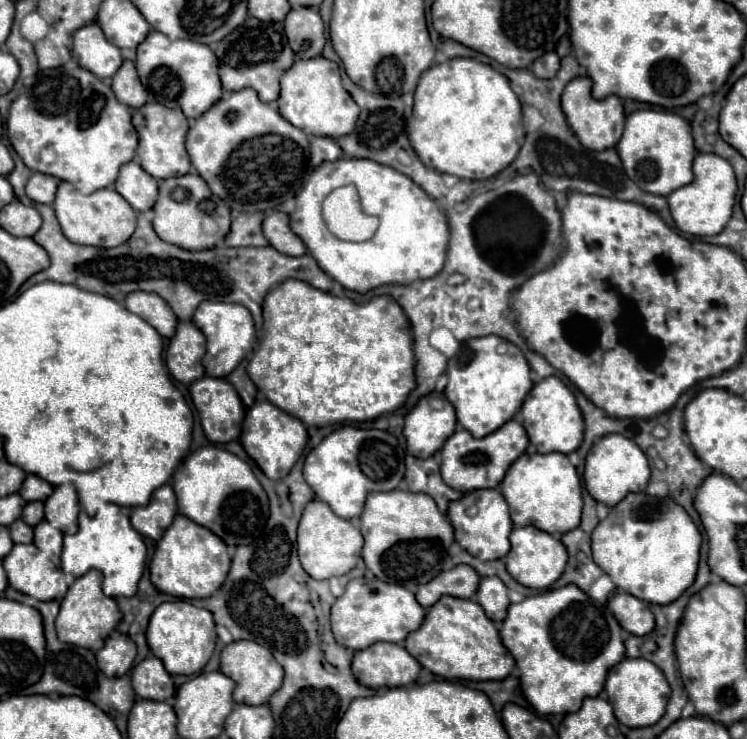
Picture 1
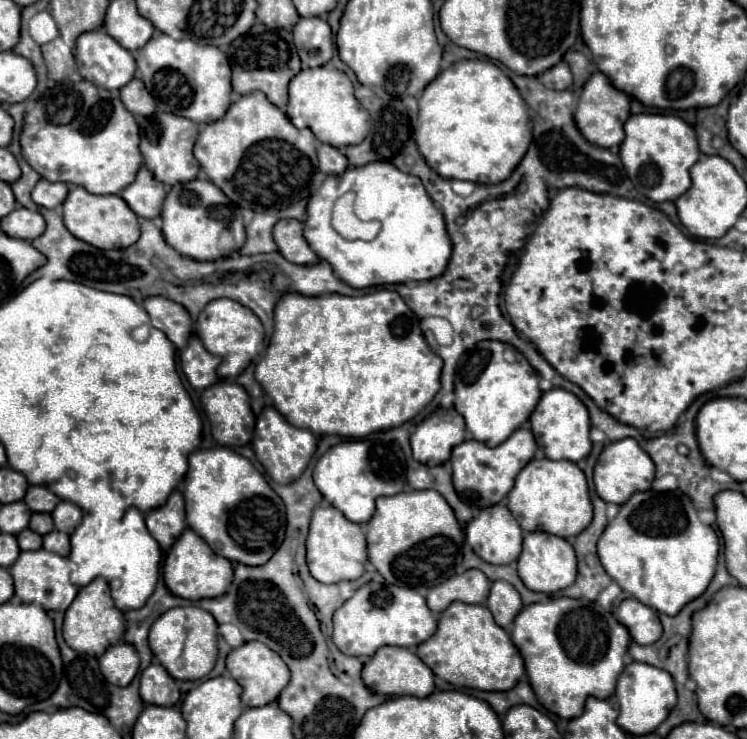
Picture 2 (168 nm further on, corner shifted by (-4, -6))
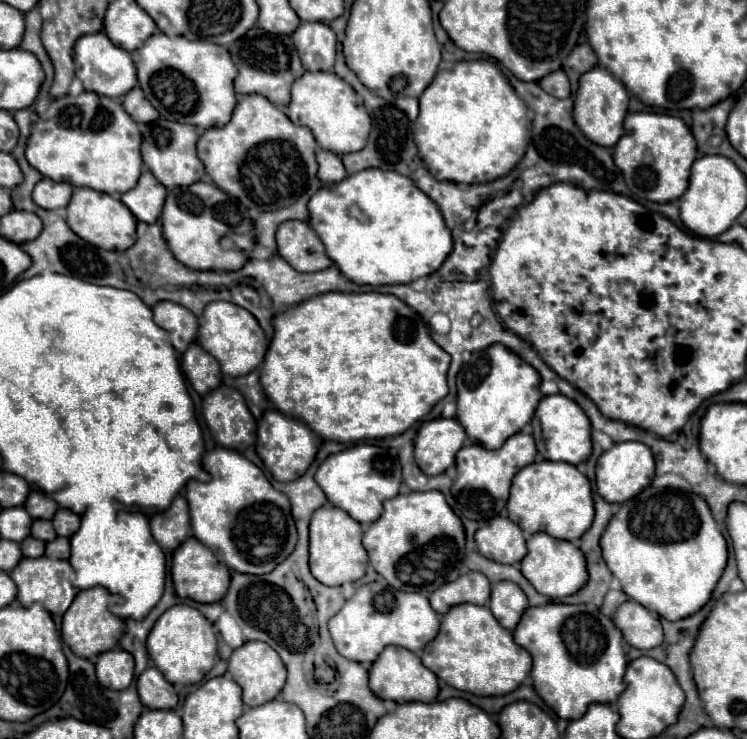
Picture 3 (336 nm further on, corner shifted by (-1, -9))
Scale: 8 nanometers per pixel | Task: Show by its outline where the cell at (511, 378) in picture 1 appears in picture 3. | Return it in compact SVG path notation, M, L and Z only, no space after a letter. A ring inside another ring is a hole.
M494 344L486 350L474 352L470 362L466 362L460 368L456 384L458 384L458 422L464 426L472 444L480 444L488 450L500 448L512 434L520 432L522 426L526 426L530 422L530 418L542 398L540 374L532 366L522 362L520 356L516 356L508 348L504 348L502 344Z

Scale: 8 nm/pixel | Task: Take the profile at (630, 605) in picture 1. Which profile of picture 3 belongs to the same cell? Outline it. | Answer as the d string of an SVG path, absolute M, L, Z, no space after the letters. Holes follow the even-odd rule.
M634 600L624 602L616 610L614 622L620 626L624 640L638 650L650 650L664 642L660 618Z

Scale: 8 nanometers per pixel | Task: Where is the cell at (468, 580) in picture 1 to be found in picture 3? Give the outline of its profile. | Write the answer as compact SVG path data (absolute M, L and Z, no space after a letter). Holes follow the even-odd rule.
M468 572L454 582L440 586L430 594L430 604L438 614L446 614L452 606L472 602L484 606L490 598L490 582L482 572Z

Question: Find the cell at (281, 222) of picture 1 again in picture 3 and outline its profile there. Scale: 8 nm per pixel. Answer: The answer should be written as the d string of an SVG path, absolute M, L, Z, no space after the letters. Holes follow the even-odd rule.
M284 222L276 232L276 242L278 254L298 272L318 272L334 264L328 258L322 240L308 222Z

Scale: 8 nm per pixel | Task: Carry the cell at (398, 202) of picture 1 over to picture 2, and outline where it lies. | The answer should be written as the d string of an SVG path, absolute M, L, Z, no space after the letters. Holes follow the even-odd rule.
M381 161L363 167L347 167L343 175L329 175L307 203L303 237L319 259L331 263L335 275L355 289L429 281L443 275L451 257L451 239L445 229L443 213L427 195L421 179ZM347 191L357 193L357 215L361 219L379 219L383 223L383 229L373 241L347 241L331 227L331 207L337 197Z

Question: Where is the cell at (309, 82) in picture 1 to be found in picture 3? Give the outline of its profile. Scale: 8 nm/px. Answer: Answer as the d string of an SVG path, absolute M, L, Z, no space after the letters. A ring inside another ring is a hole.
M304 72L292 84L292 100L288 110L288 118L298 126L308 126L324 150L346 154L366 146L372 120L364 108L362 98L334 72Z

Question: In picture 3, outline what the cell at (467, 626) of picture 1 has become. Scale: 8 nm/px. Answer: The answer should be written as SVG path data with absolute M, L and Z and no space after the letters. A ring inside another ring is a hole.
M458 604L442 616L438 636L424 648L422 662L440 680L476 696L502 696L516 690L530 674L532 656L516 646L512 632L504 630L486 606Z

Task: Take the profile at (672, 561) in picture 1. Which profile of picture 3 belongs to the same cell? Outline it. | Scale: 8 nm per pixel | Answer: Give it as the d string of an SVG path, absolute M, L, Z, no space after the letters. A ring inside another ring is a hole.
M648 486L636 498L624 502L604 530L600 546L622 590L666 620L696 614L710 600L728 562L728 544L716 528L706 500L694 492L676 488L668 490L668 498L660 498L660 492ZM664 504L670 514L662 522Z

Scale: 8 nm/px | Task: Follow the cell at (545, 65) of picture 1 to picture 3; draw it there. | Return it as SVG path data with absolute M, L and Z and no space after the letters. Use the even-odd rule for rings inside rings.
M556 70L556 72L548 74L548 76L544 76L538 84L548 94L552 94L556 98L568 98L570 96L570 82L568 82L568 76L562 70Z

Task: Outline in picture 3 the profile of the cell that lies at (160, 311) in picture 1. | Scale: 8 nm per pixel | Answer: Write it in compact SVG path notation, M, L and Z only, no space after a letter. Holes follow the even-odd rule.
M158 302L154 308L154 322L172 334L172 346L184 354L198 332L198 318L176 302Z

